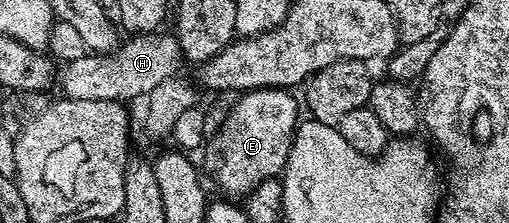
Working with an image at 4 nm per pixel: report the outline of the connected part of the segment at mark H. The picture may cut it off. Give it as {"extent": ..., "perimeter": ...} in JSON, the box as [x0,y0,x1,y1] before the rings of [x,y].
{"extent":[59,34,183,101],"perimeter":[[[161,34],[134,35],[126,38],[126,43],[124,40],[111,55],[87,53],[83,57],[79,57],[79,61],[65,63],[62,66],[62,71],[61,68],[59,71],[59,83],[61,79],[60,94],[66,99],[78,99],[79,101],[101,101],[103,99],[130,101],[129,99],[137,99],[140,95],[141,98],[148,96],[149,91],[155,89],[155,85],[159,85],[159,81],[167,81],[167,77],[177,75],[180,72],[181,63],[183,64],[181,45],[176,34]]]}

